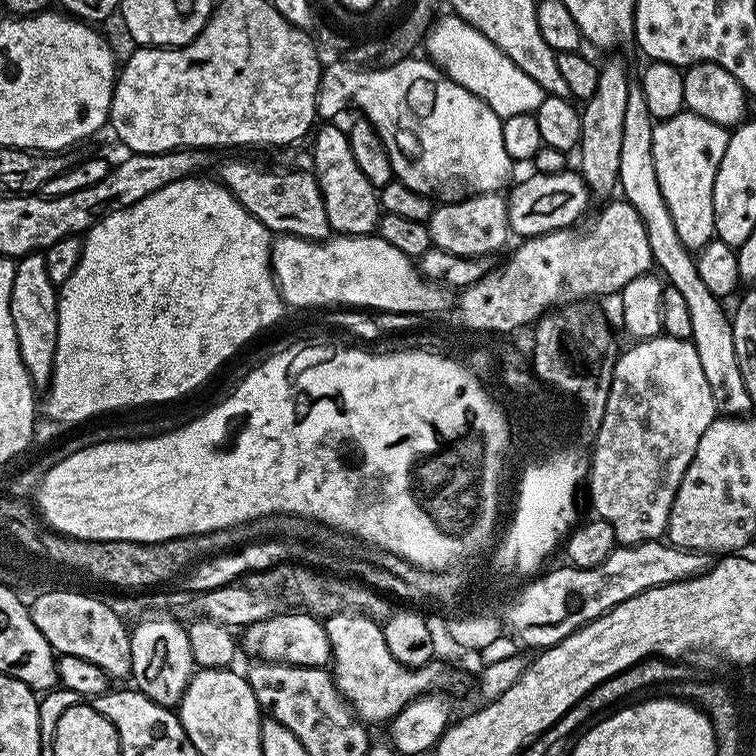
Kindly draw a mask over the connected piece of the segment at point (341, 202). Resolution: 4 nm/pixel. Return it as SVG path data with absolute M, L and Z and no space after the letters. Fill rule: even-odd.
M324 122L315 129L316 141L312 144L311 171L322 190L326 202L326 218L332 232L341 236L370 236L379 229L382 209L378 190L358 170L354 162L354 150L350 150L347 131L336 122Z

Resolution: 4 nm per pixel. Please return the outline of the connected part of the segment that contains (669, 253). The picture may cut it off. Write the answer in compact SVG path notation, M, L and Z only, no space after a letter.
M629 83L626 94L626 114L622 125L622 151L618 162L618 188L623 199L638 210L638 218L642 218L642 226L646 226L646 238L650 241L650 254L653 265L659 275L674 289L682 293L686 306L690 309L690 330L692 345L698 350L698 359L702 362L702 370L706 373L706 383L710 386L710 395L714 397L714 406L720 416L748 414L753 411L754 402L750 398L750 390L746 390L746 381L742 378L742 370L738 366L738 354L734 354L734 334L729 313L724 313L721 297L710 294L710 290L698 278L698 268L693 253L678 238L678 230L674 230L674 221L670 218L670 210L666 210L666 198L662 198L662 190L658 190L658 174L654 174L654 121L650 109L646 106L646 94L642 94L639 83Z

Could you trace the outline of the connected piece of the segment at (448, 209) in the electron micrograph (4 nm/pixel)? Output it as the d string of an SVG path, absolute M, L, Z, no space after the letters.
M499 191L478 192L462 200L449 199L432 209L432 217L427 220L433 245L450 254L488 258L510 240L508 227L508 201Z

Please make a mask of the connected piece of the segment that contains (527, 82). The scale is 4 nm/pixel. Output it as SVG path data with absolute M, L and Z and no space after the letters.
M429 34L424 37L422 48L423 51L428 51L425 52L427 59L445 76L458 82L458 86L470 90L470 94L484 100L486 106L494 110L494 114L501 118L527 112L534 114L546 95L542 86L538 86L538 82L534 82L530 74L522 74L522 70L518 70L518 66L514 66L514 62L510 62L510 58L506 58L506 54L498 50L498 46L494 46L494 42L483 38L475 39L455 40L452 36Z

